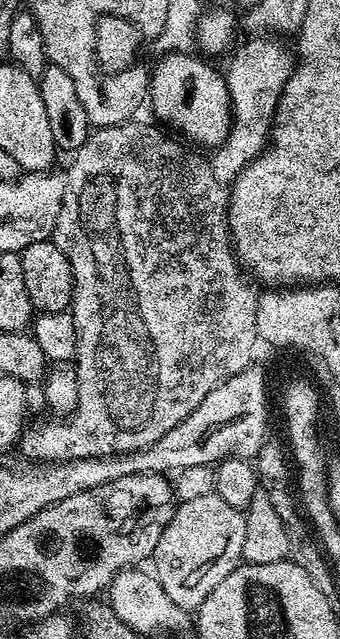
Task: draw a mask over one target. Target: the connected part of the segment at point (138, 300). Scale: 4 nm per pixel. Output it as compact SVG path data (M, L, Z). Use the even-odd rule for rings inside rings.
M137 123L116 124L90 131L85 145L78 152L72 153L70 160L73 161L69 164L69 172L64 173L63 206L59 210L59 218L55 222L51 239L59 246L59 250L63 250L63 254L71 262L73 271L71 311L77 327L75 367L79 398L72 416L53 418L50 424L37 424L34 428L32 425L21 437L19 452L30 456L33 459L30 461L33 462L118 456L124 452L143 450L159 442L159 438L163 438L167 430L179 426L179 422L183 422L183 418L187 418L225 377L239 374L254 363L253 351L257 348L257 342L259 344L258 293L253 292L254 285L250 277L243 274L243 269L233 254L229 238L229 192L226 185L215 174L212 163L206 157L204 160L200 156L202 155L200 151L186 146L180 139L174 138L168 131L158 127L156 123L153 123L154 125ZM97 307L101 307L101 345L93 348L93 308Z

